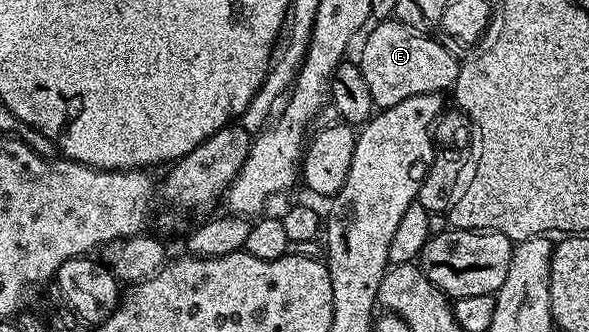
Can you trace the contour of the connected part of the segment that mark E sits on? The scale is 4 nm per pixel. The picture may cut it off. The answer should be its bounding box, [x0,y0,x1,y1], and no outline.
[356,18,460,109]

